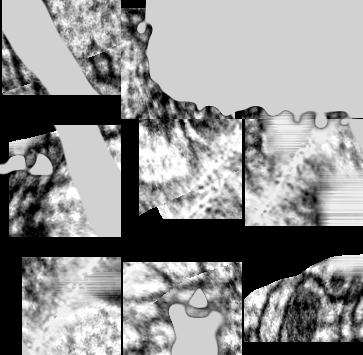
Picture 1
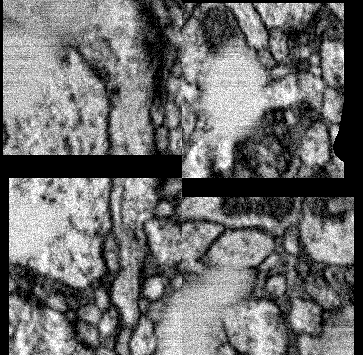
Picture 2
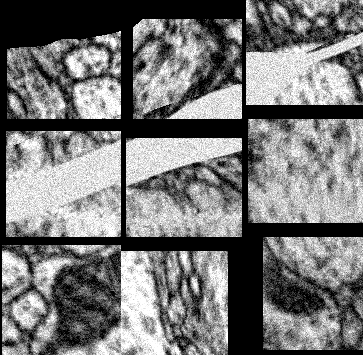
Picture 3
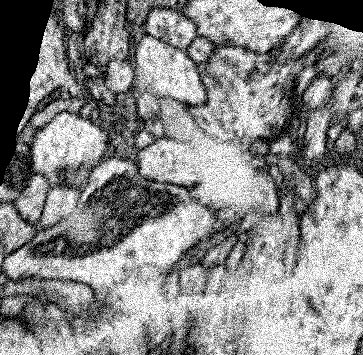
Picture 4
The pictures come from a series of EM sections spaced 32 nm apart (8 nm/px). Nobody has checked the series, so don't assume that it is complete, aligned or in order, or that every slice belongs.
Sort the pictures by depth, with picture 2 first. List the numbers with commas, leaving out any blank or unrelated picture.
2, 1, 4, 3

